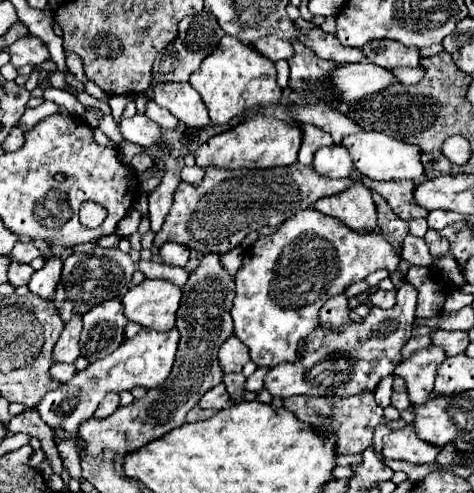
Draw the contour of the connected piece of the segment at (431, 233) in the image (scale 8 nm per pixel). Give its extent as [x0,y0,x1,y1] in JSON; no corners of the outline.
[424,229,450,259]

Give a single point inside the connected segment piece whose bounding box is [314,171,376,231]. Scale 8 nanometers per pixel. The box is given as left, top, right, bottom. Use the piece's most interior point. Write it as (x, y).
(355, 207)

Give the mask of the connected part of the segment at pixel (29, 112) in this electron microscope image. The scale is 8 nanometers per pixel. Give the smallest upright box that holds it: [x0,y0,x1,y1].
[18,103,56,131]

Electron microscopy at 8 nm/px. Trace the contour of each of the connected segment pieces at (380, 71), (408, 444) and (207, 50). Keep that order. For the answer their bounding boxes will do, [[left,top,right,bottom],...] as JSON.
[[332,63,398,101],[382,425,440,463],[144,13,224,101]]

